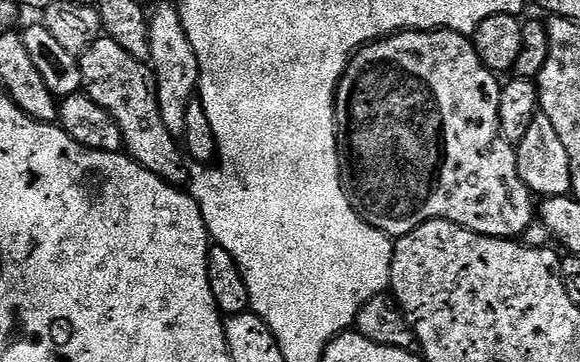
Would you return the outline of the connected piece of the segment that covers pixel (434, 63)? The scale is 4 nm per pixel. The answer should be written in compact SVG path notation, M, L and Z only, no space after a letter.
M428 29L425 31L407 31L405 33L394 33L390 37L381 37L379 41L374 41L370 45L364 45L346 64L346 70L342 76L342 82L338 85L338 94L334 100L334 110L336 111L336 127L338 128L338 162L342 168L342 185L346 188L346 196L350 198L350 202L354 205L354 210L360 214L367 223L372 227L376 227L382 233L391 239L397 239L408 235L416 227L420 227L429 221L451 221L460 227L464 227L468 231L476 231L485 237L504 237L507 239L521 238L522 233L530 226L530 222L536 217L536 201L532 196L529 187L524 183L524 179L518 170L518 155L515 146L504 139L504 135L500 131L500 95L502 94L503 82L499 80L496 74L488 67L484 67L484 63L480 63L480 55L476 55L474 50L474 42L465 33L453 33L450 29Z

